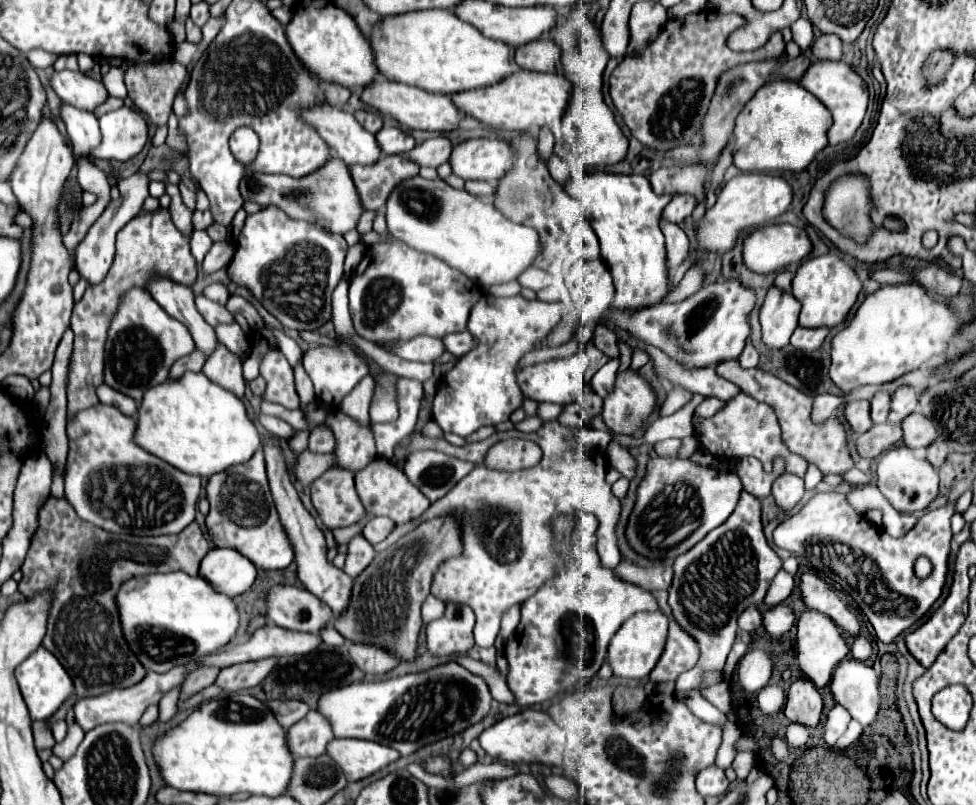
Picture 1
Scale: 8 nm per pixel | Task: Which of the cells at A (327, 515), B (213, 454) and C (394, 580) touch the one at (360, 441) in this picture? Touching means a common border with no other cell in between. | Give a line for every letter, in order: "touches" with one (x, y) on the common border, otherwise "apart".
A: touches (344, 468)
B: apart
C: apart

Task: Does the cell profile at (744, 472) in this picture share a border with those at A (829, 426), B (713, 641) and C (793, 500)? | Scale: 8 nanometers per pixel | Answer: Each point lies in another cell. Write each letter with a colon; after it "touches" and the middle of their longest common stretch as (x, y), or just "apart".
A: apart
B: touches (751, 494)
C: touches (771, 486)

